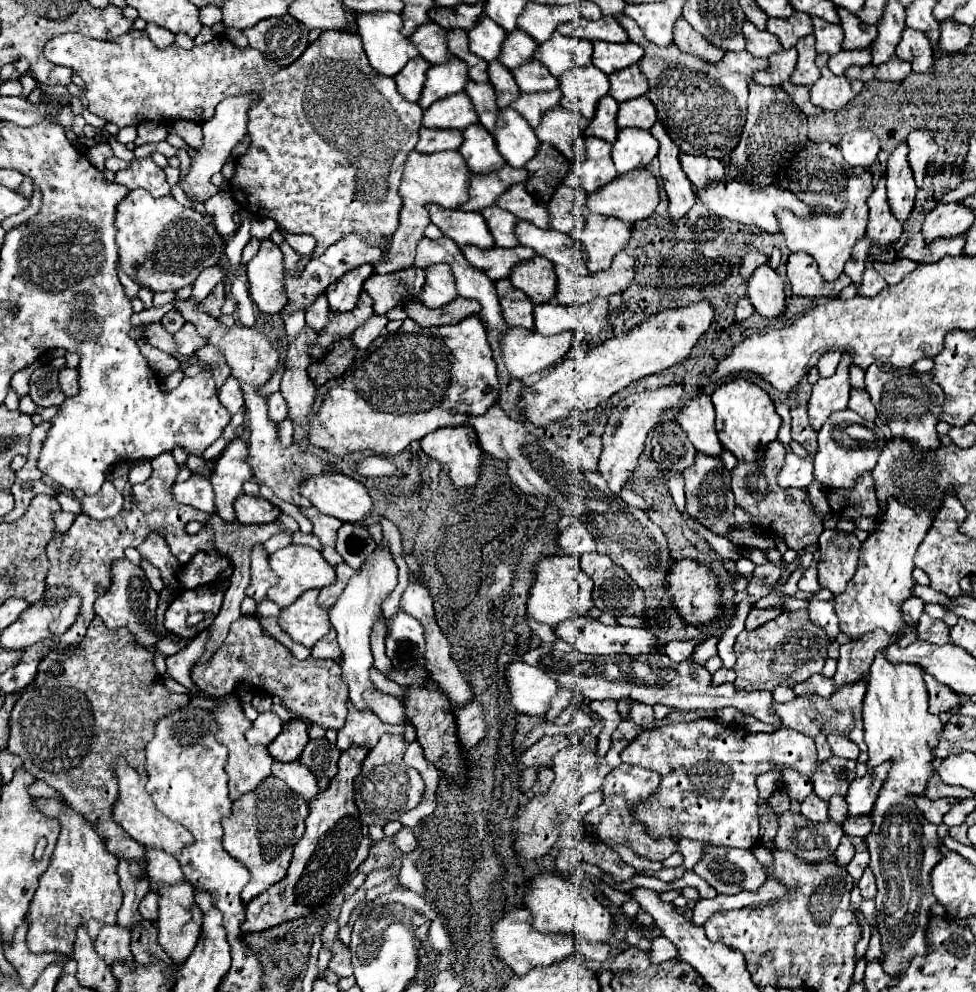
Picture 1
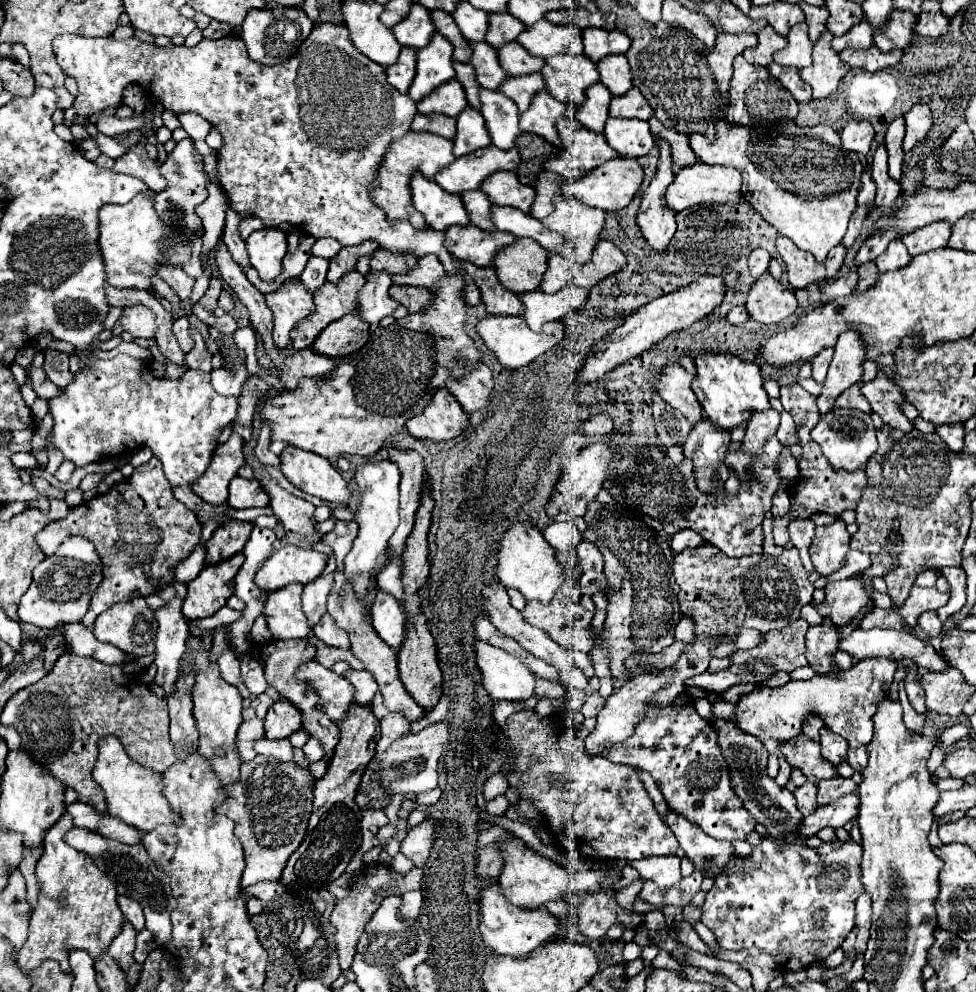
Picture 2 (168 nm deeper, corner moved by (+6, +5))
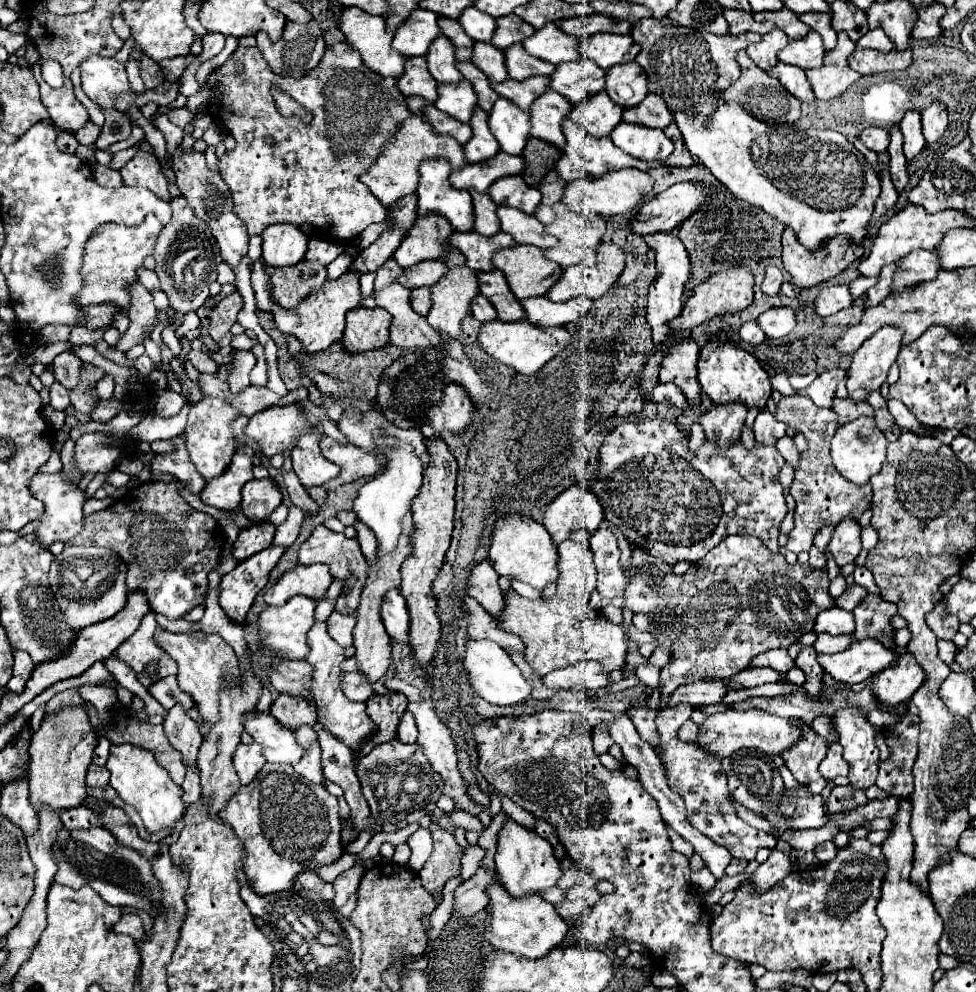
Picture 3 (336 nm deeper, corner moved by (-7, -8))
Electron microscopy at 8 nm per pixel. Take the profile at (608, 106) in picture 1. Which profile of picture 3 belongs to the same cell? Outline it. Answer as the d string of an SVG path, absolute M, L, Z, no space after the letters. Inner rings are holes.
M599 91L574 105L568 118L593 137L605 137L617 127L617 123L621 123L621 115L623 107L613 103L605 91Z

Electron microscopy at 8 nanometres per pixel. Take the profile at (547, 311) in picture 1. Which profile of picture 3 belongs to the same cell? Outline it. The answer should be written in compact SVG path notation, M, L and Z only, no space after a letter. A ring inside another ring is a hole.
M529 297L521 299L521 307L525 309L527 321L537 327L563 327L579 317L583 317L591 309L593 301L585 297L573 297L563 303L555 303L549 297Z

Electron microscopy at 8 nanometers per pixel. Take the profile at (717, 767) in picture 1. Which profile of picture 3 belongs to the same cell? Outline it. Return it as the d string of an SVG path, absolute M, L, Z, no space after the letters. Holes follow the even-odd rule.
M681 703L675 709L665 707L657 713L657 731L661 737L661 745L663 745L661 755L665 757L663 767L665 767L665 773L669 779L669 787L683 797L683 801L687 805L687 819L699 833L703 833L717 845L725 847L731 853L731 857L743 859L743 861L753 861L759 849L763 849L763 847L773 849L777 845L777 839L769 833L749 827L743 819L739 819L735 815L735 809L729 799L727 779L725 779L725 773L721 771L721 759L713 759L701 747L677 739L679 727L689 719L691 713L693 713L693 707L689 707L687 703Z

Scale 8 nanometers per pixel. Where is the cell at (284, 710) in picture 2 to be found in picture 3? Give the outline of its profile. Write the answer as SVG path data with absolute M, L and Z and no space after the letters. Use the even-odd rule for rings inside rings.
M277 695L277 701L271 705L271 715L281 721L287 729L297 729L301 725L315 725L317 723L317 711L315 703L307 701L303 695Z

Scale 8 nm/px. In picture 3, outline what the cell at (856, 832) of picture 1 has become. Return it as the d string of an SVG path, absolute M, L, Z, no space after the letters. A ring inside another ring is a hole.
M825 841L825 843L817 845L813 853L815 853L815 857L817 857L821 863L825 863L825 861L831 861L831 859L835 857L837 847L835 847L835 843L833 843L833 841Z

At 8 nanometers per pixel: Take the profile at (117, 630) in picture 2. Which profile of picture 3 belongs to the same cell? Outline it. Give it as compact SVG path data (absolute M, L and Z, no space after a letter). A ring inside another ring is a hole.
M147 613L137 631L115 651L115 657L125 661L147 689L167 675L177 675L177 663L153 643L155 625L155 615Z

